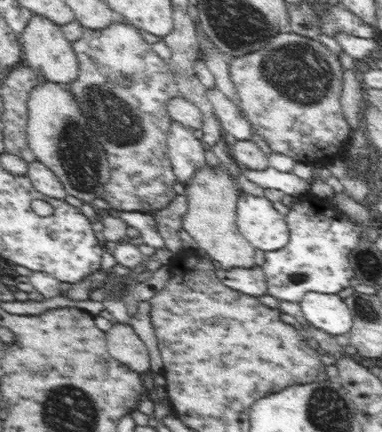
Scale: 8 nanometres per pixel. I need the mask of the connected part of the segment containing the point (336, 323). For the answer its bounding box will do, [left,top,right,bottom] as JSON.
[300,292,352,335]

